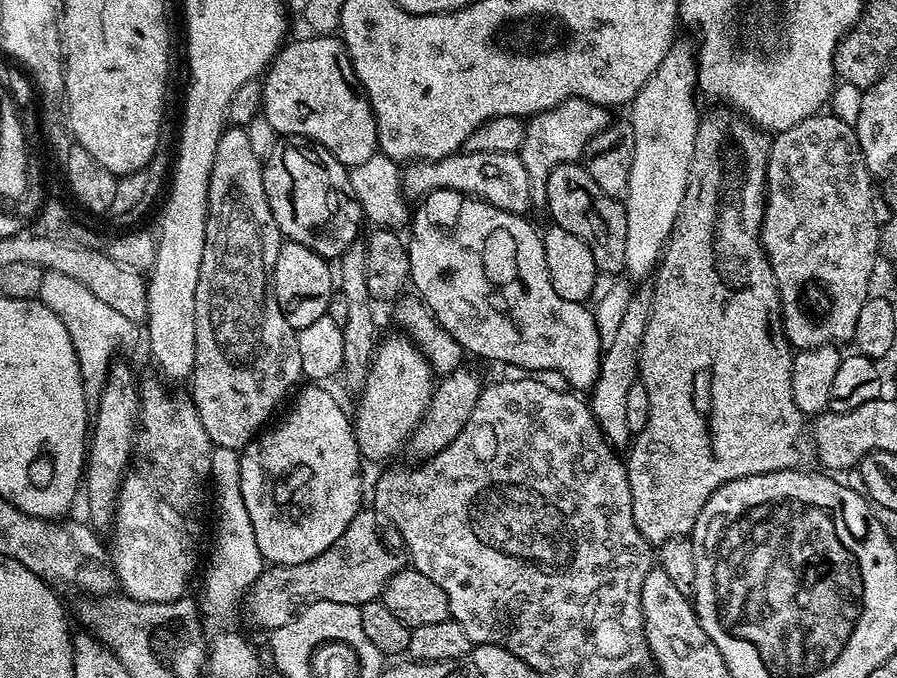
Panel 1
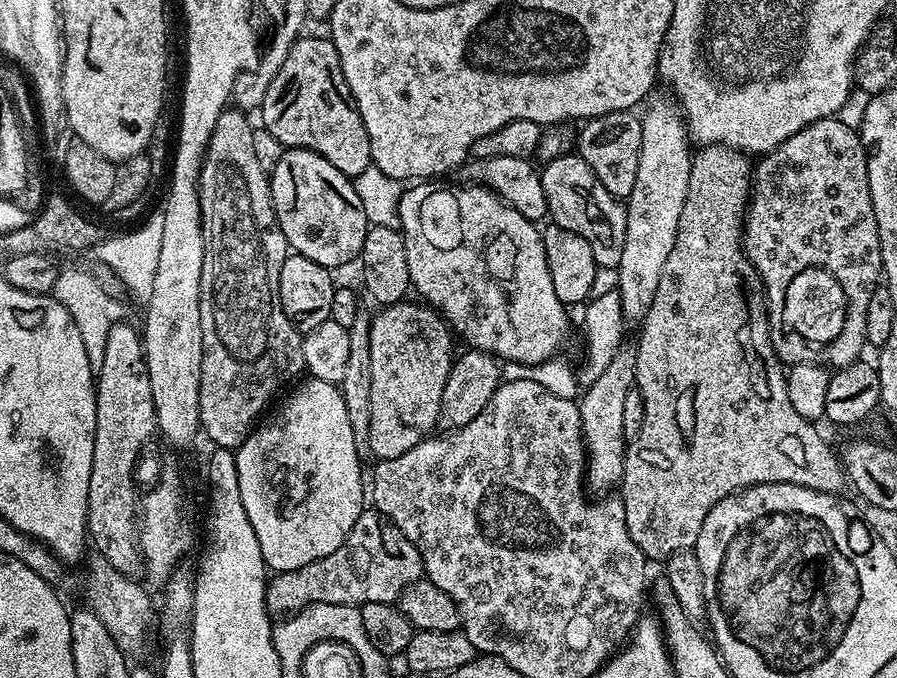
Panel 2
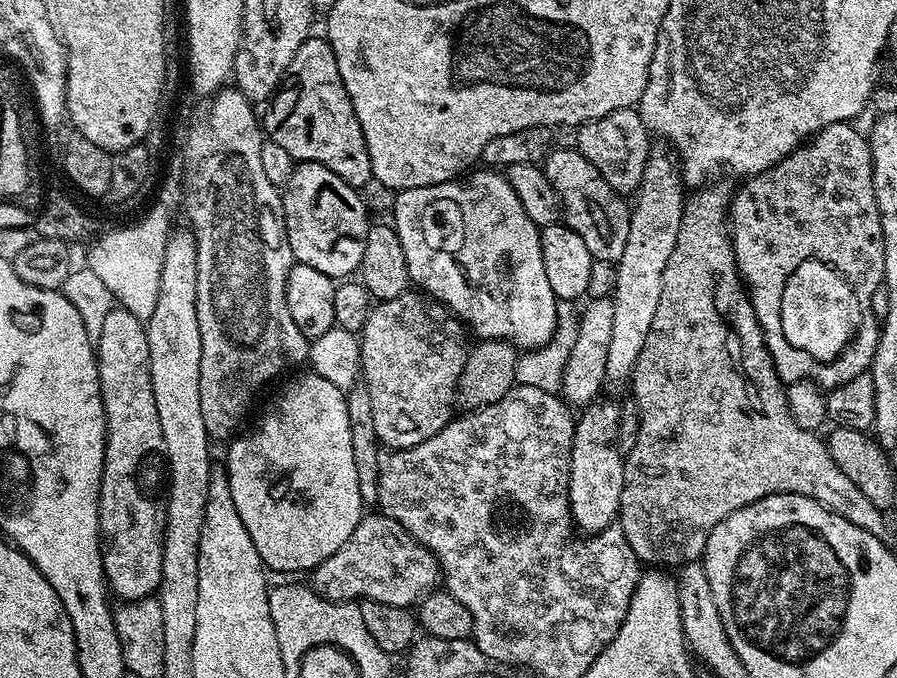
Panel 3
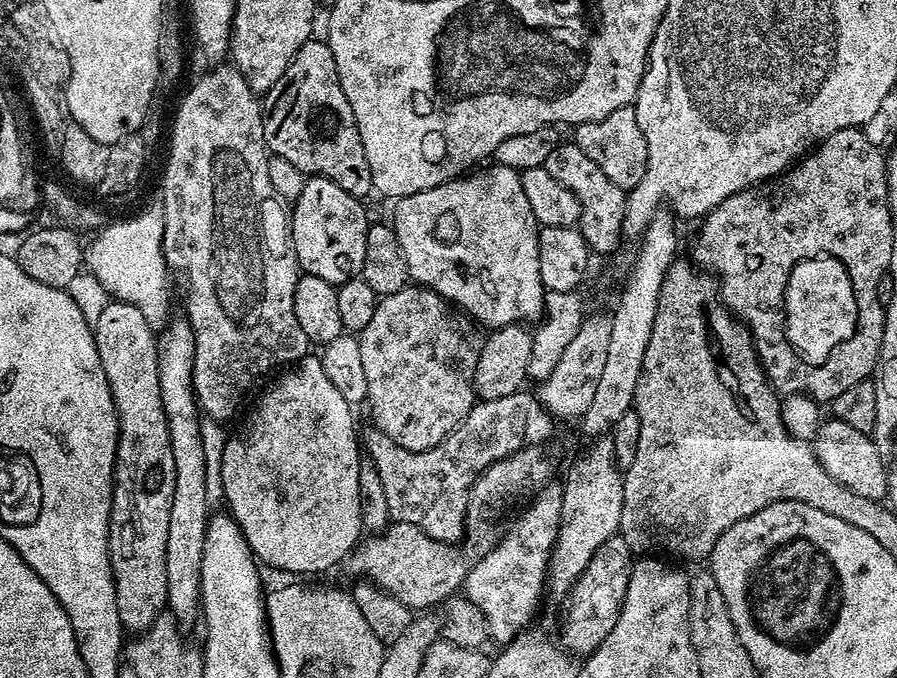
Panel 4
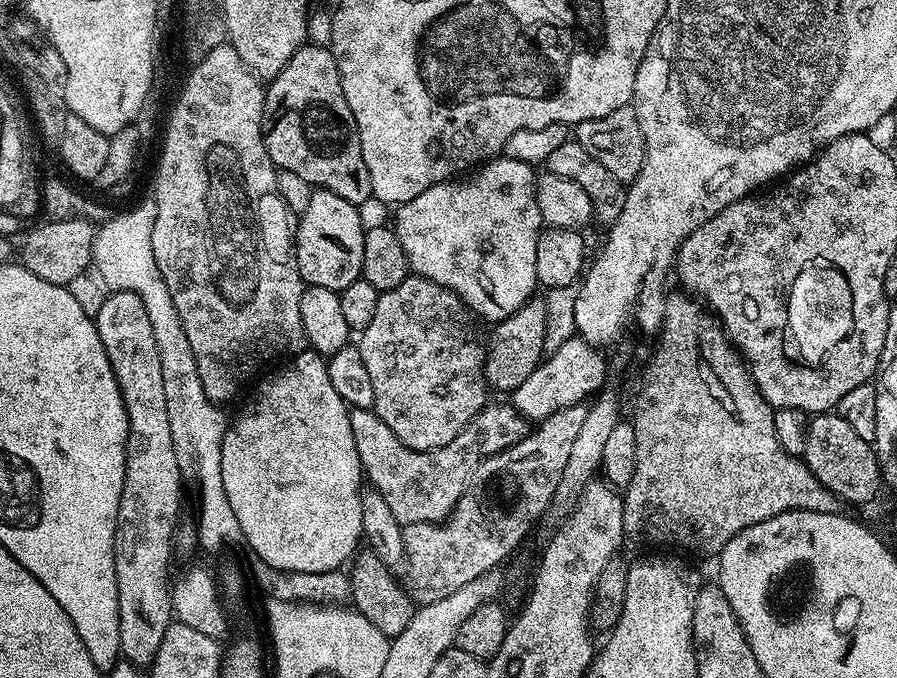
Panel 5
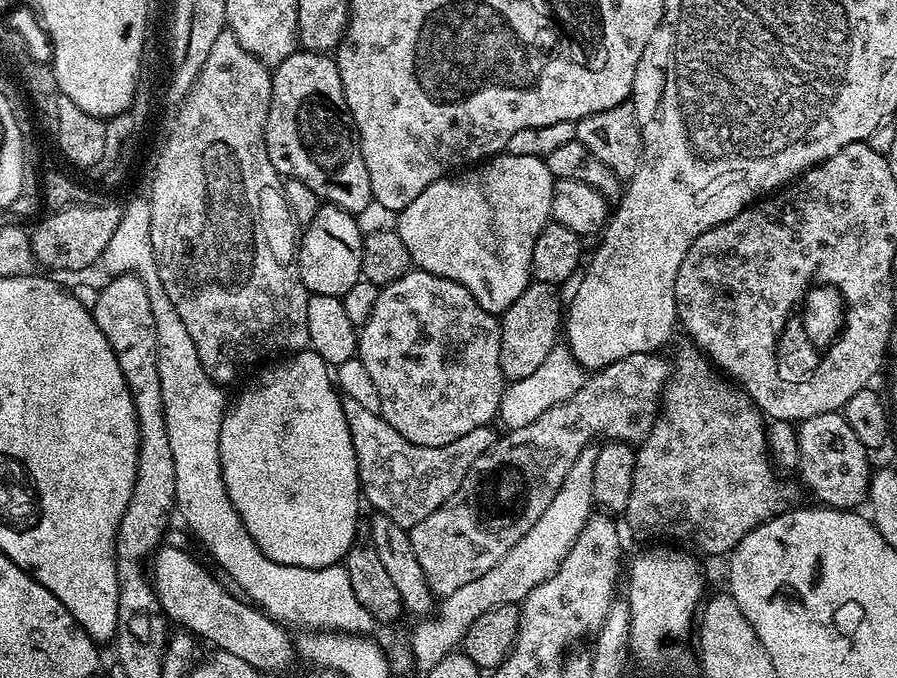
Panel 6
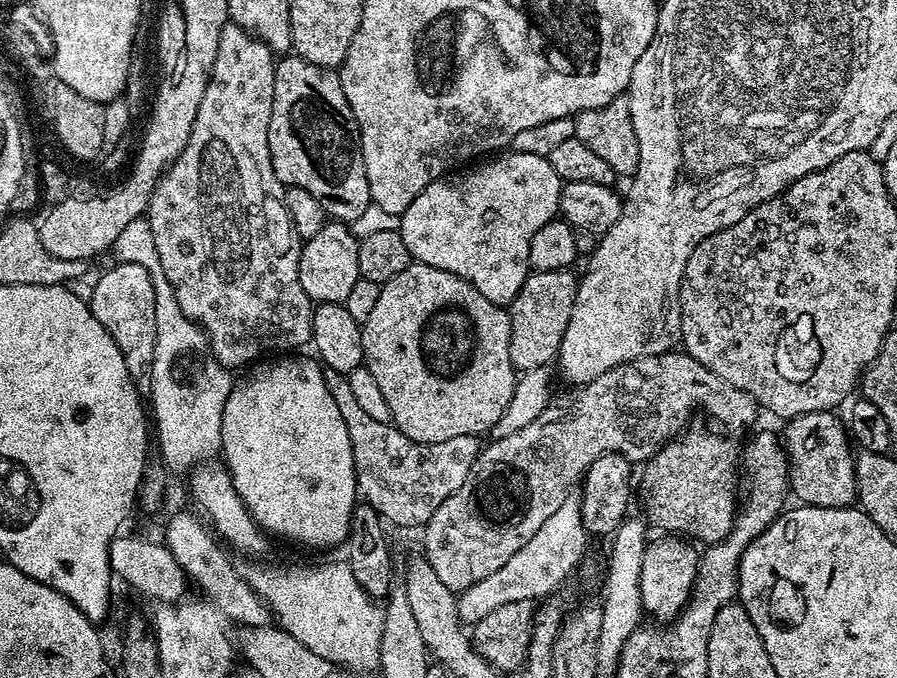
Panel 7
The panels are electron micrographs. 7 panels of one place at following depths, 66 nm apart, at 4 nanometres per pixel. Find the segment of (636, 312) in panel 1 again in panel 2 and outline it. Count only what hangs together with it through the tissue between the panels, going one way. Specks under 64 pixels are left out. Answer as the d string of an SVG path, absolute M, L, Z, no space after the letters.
M623 346L617 350L617 354L611 359L610 366L606 367L593 384L583 389L579 397L580 417L582 418L582 434L584 435L584 450L586 453L586 484L596 494L608 494L619 485L624 473L624 453L626 441L622 434L624 425L624 403L630 390L636 387L636 354L631 347Z

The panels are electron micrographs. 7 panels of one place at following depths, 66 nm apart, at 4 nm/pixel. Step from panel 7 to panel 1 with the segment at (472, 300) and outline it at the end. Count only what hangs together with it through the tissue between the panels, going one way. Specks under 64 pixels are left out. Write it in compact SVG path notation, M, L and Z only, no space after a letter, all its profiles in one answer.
M385 335L377 343L366 386L358 396L360 405L356 408L356 416L354 412L354 431L356 445L365 461L388 460L399 448L403 449L411 440L412 431L424 420L432 401L432 367L413 340L399 335Z

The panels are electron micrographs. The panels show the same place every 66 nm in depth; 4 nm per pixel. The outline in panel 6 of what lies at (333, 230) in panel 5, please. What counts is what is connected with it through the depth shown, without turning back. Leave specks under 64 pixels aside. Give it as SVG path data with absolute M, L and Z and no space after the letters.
M321 203L318 214L303 229L298 240L296 261L302 282L311 295L326 294L341 298L362 279L362 246L364 233L360 231L355 215L333 204Z

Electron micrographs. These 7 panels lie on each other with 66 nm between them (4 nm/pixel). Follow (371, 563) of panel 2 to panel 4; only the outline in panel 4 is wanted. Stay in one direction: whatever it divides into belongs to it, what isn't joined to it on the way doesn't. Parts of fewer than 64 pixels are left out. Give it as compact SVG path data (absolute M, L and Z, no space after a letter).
M397 520L379 534L369 535L348 553L346 565L356 578L371 580L382 590L398 598L413 610L432 610L461 591L468 574L469 561L464 561L455 543L447 544L430 538L418 526Z

